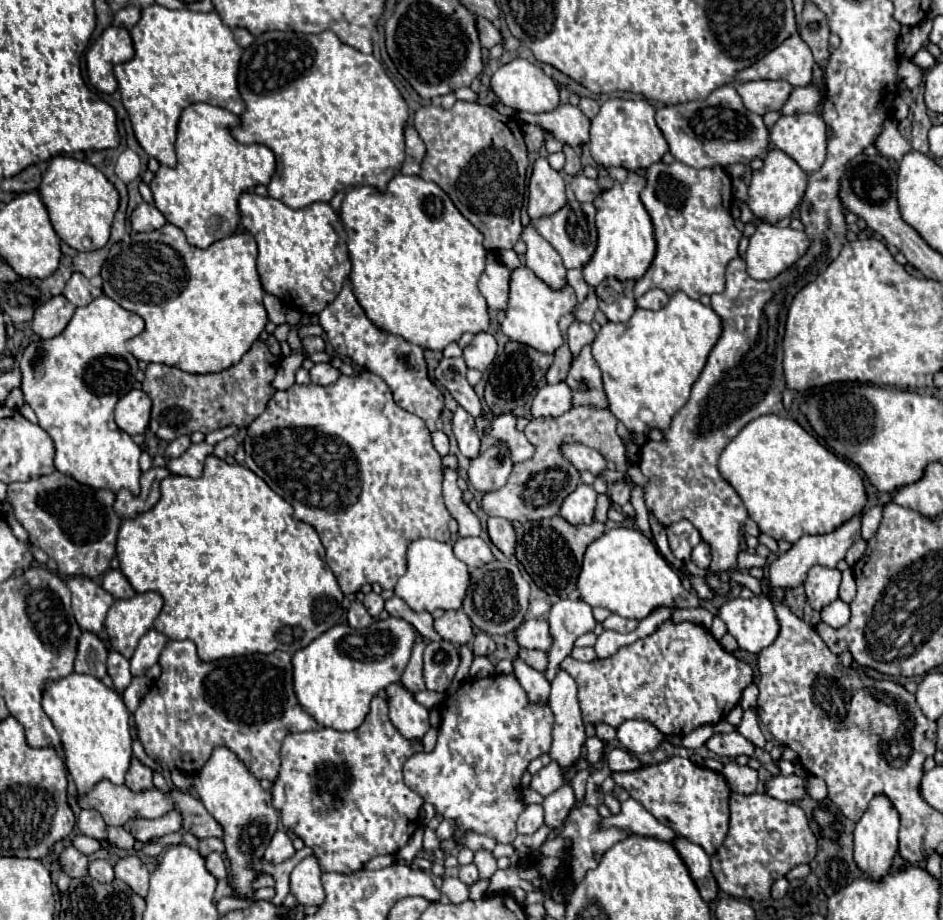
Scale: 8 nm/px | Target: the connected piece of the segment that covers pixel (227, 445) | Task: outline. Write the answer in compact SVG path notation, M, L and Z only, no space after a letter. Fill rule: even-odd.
M226 437L224 441L220 441L220 443L214 447L214 455L220 457L220 459L224 459L226 455L234 455L236 449L238 449L236 439L234 439L234 437Z

